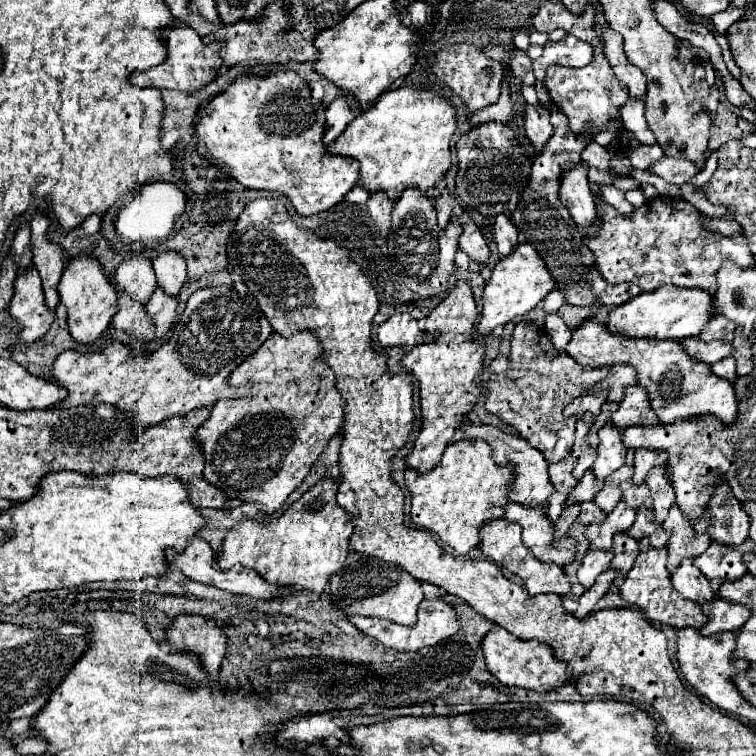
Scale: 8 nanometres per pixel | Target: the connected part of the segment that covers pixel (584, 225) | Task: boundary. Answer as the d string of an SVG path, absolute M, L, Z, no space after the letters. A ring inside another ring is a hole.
M576 164L562 172L560 202L568 208L582 232L590 232L596 220L596 204L588 186L588 168Z

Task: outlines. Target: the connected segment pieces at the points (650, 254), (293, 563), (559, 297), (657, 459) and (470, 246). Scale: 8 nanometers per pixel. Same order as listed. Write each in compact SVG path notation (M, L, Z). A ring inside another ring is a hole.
M652 198L636 208L630 216L622 216L606 204L602 208L600 230L586 234L584 244L594 254L594 266L608 284L630 282L650 292L662 284L704 288L716 294L716 272L724 260L734 260L740 266L754 262L754 256L742 234L722 236L702 226L702 212L684 198Z
M324 476L310 490L306 490L274 524L256 520L240 520L224 538L220 552L220 568L242 564L256 570L264 580L290 586L294 590L322 592L328 578L344 566L350 552L350 534L354 532L352 516L338 506L338 480Z
M560 290L550 292L550 294L542 300L542 308L544 308L548 314L556 314L562 304L564 304L564 294L560 294Z
M638 448L634 454L634 476L632 482L642 482L648 472L656 466L668 460L668 452L664 450L646 450L646 448Z
M462 212L456 218L462 224L462 234L458 236L458 246L478 264L486 264L488 262L488 244L480 232L480 228L476 226L476 222L468 216L468 212Z

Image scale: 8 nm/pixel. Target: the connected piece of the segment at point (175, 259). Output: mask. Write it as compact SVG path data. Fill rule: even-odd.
M168 250L152 260L158 286L162 286L170 296L178 296L186 282L186 260L180 252Z

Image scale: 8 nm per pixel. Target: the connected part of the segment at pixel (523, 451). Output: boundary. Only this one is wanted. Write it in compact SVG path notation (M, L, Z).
M468 420L460 426L460 430L470 436L470 438L484 438L492 448L494 448L494 460L502 466L514 466L514 472L516 472L516 482L512 486L508 499L511 502L519 503L524 508L537 508L539 506L546 507L548 504L548 498L550 494L554 492L554 486L550 484L550 478L548 478L548 462L544 460L542 452L532 448L528 444L528 440L520 438L520 436L512 436L512 434L506 434L494 426L472 426Z

